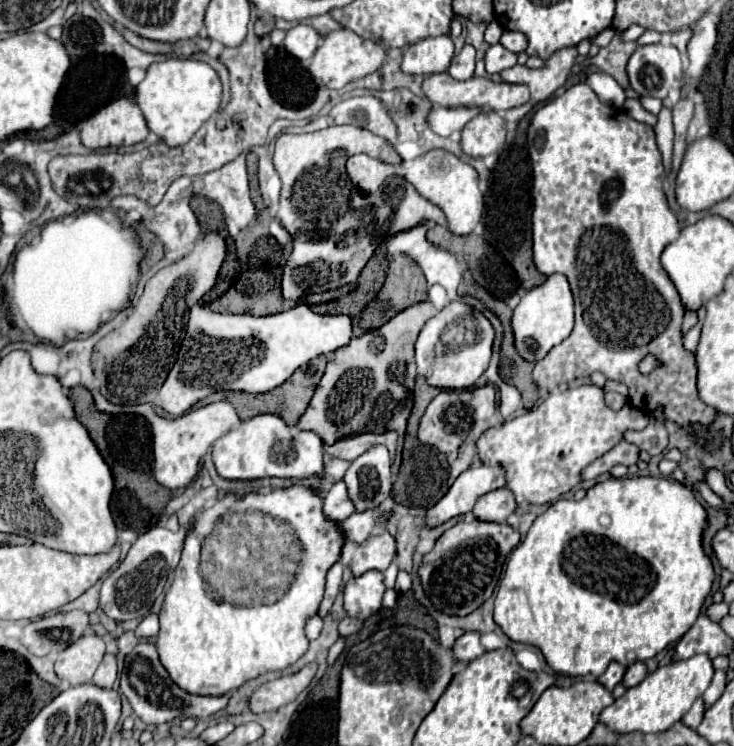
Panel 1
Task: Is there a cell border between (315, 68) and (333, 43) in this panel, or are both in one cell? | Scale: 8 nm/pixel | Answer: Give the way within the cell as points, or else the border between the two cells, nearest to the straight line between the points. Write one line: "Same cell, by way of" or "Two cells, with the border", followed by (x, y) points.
Same cell, by way of (319, 55)

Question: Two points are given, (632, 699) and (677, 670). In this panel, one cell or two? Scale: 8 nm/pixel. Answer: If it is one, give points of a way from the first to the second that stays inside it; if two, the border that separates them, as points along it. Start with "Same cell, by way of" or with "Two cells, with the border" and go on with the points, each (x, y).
Same cell, by way of (650, 690), (661, 673)

